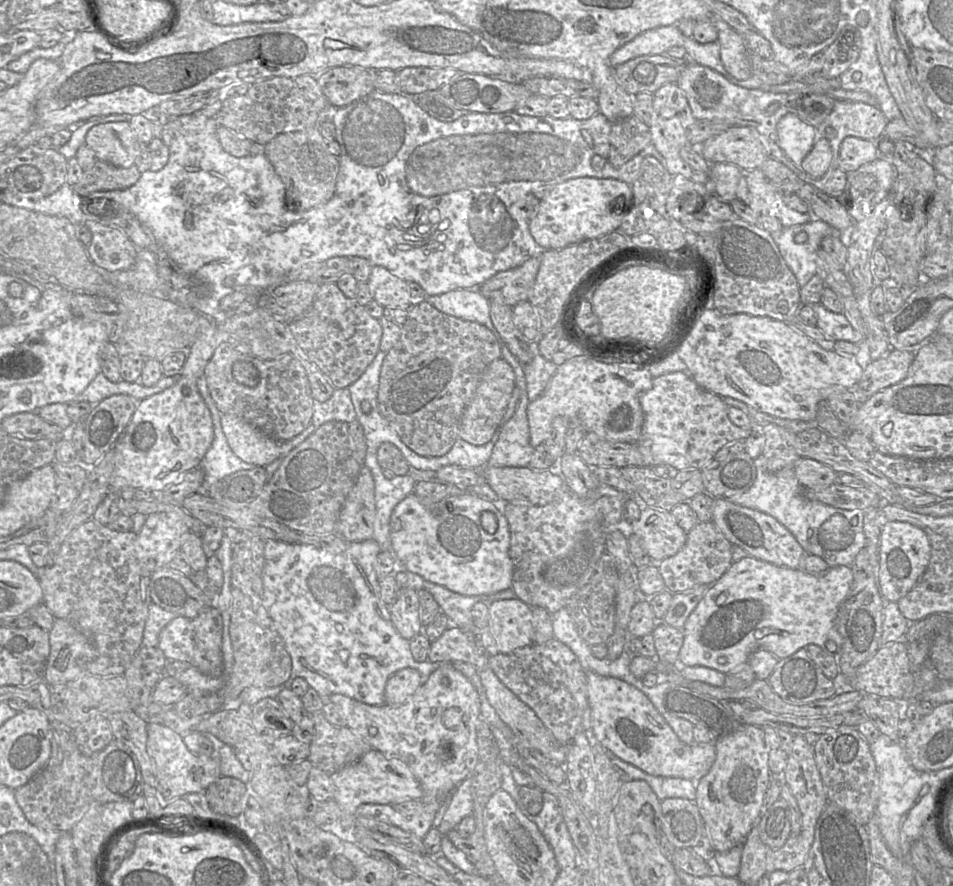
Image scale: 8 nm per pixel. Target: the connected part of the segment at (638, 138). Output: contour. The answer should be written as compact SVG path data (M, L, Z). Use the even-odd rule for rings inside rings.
M634 114L612 122L609 163L619 167L651 144L649 127Z

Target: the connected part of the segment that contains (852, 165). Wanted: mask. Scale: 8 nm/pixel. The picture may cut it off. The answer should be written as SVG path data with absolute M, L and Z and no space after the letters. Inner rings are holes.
M846 137L841 143L838 165L842 171L849 173L879 158L878 141Z

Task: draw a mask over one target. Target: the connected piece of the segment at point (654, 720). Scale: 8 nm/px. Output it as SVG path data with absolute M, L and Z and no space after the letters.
M587 672L587 695L592 737L613 757L652 776L692 780L703 778L716 759L714 743L683 743L651 701L629 683Z

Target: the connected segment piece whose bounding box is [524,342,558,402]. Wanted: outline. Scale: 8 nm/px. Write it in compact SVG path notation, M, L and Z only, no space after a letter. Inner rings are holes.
M530 342L529 347L531 360L525 364L524 372L528 399L532 402L544 392L558 366L542 356L537 343Z

